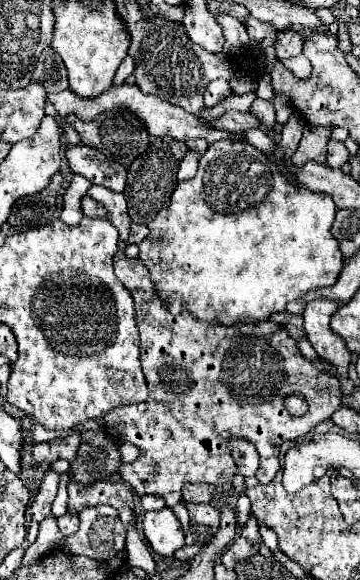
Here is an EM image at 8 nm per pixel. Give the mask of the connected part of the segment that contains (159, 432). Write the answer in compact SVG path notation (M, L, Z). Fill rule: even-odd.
M119 251L115 255L115 275L117 279L123 283L123 287L127 287L127 291L131 293L133 301L135 301L135 317L137 317L137 329L139 329L139 349L141 349L141 369L143 369L143 375L145 375L145 381L147 381L147 387L149 387L149 397L143 401L143 403L137 403L132 405L119 406L117 408L111 409L103 421L105 421L105 431L117 439L117 441L129 441L133 443L139 451L141 451L141 457L137 457L133 463L127 463L127 465L121 465L119 471L121 471L121 477L123 481L137 493L137 495L147 495L147 493L155 493L155 495L161 495L165 499L165 503L169 507L173 507L175 503L181 501L181 487L183 483L211 483L211 485L223 485L223 483L229 483L235 475L235 461L231 457L231 449L227 447L227 439L231 435L239 435L239 437L245 437L247 441L251 441L259 455L261 455L261 467L257 469L255 474L257 481L259 483L271 483L273 477L277 475L279 471L279 447L281 443L285 441L293 441L297 437L305 437L315 425L319 425L321 421L325 419L331 419L331 415L335 413L335 409L341 405L341 383L337 377L331 377L327 371L319 371L319 367L311 361L307 361L299 349L297 349L297 341L293 337L289 337L289 333L273 323L273 321L261 321L257 325L235 325L235 327L225 327L225 325L217 325L217 323L205 323L205 321L199 321L197 317L193 317L191 313L179 313L179 315L171 315L167 307L163 307L165 299L161 299L155 283L149 279L149 273L145 269L143 263L139 263L139 259L129 259L125 257L123 251ZM291 393L301 393L309 405L309 411L301 417L295 417L291 415L285 407L283 407L283 399L285 395L291 395Z

